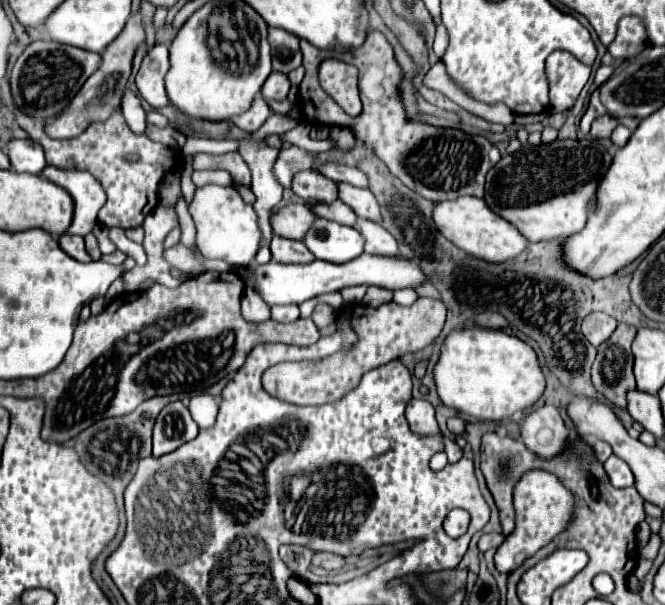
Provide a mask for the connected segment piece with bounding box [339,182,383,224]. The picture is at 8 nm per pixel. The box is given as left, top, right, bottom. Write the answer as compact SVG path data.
M339 182L339 200L343 200L347 206L351 206L359 218L383 224L381 206L371 190Z

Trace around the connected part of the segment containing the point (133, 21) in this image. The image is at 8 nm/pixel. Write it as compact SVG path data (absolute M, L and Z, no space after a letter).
M137 12L127 20L123 34L119 34L119 38L115 38L115 42L111 42L111 46L107 46L107 50L101 54L101 66L97 68L95 74L89 76L89 80L83 84L83 88L77 92L77 96L65 108L65 112L57 120L47 124L47 134L51 138L75 138L75 134L81 134L81 130L83 130L83 126L87 126L87 122L107 118L107 114L111 114L111 110L119 108L121 96L125 92L125 84L131 76L135 52L137 52L139 44L143 44L143 40L145 40L143 16L141 16L141 12Z

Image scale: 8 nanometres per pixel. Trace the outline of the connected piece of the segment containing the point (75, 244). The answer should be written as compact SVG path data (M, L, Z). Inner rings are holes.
M63 234L59 238L59 244L61 248L73 256L75 260L81 260L81 262L89 262L89 254L85 252L85 242L83 242L83 236L73 236L73 234Z

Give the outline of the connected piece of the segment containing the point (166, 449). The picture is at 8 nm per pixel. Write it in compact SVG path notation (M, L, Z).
M181 402L167 404L153 430L153 456L163 456L197 436L197 424Z

